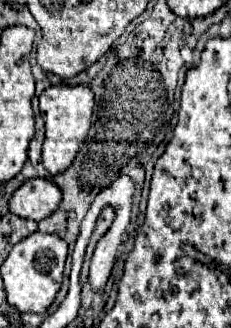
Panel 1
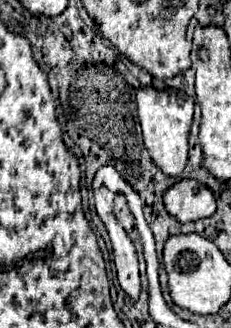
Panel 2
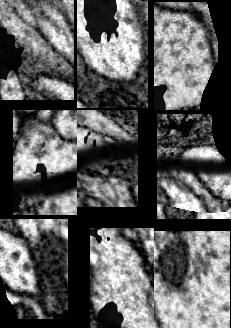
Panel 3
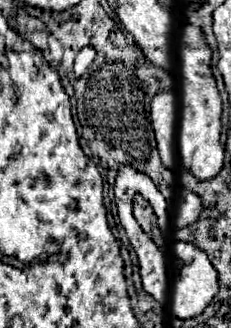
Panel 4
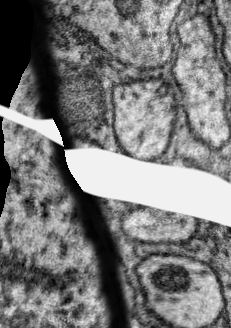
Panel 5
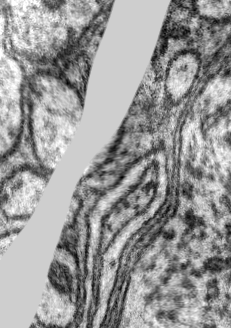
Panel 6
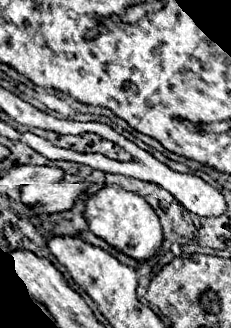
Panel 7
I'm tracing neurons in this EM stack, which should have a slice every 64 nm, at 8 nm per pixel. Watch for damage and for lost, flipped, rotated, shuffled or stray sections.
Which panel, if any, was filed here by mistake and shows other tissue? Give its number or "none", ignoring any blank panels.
3

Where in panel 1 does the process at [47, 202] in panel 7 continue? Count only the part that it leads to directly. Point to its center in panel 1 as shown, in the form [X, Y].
[37, 199]

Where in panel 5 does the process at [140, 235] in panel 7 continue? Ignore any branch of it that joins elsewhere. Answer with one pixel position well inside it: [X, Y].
[142, 114]

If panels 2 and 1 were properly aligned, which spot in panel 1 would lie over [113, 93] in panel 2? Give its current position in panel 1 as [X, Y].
[117, 93]

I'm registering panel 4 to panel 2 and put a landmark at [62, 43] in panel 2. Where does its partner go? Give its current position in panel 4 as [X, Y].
[77, 36]

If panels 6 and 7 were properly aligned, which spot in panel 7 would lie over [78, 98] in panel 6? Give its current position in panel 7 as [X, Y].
[160, 224]

